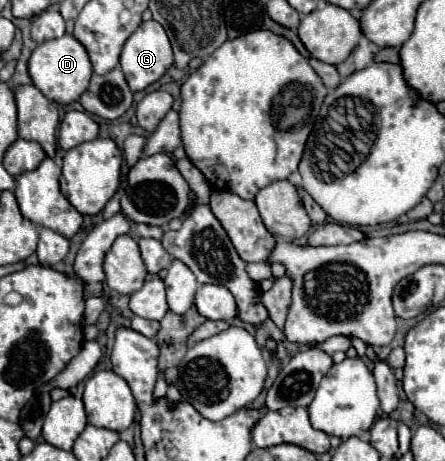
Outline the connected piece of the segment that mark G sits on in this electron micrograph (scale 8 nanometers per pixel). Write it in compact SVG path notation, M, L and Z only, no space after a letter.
M155 20L143 22L125 42L121 52L121 68L133 92L145 90L157 82L173 64L171 42L163 26Z

